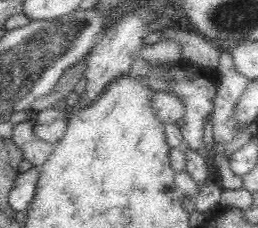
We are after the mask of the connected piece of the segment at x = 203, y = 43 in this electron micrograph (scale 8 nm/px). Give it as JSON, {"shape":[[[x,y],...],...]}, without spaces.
{"shape":[[[172,21],[172,26],[164,26],[159,32],[156,31],[156,33],[161,32],[163,38],[170,38],[182,46],[182,58],[190,59],[202,67],[217,69],[219,55],[222,52],[217,47],[217,43],[201,34],[196,35],[180,30],[180,26],[175,21]]]}

